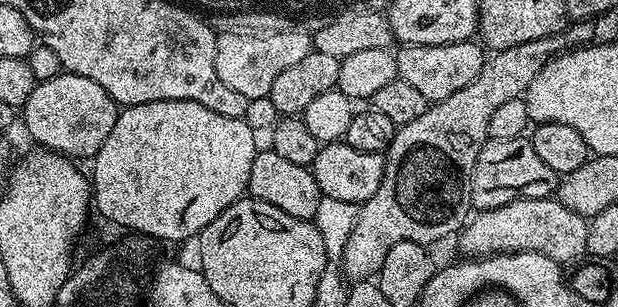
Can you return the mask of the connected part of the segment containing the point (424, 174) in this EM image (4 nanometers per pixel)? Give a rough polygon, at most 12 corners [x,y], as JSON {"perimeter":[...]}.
{"perimeter":[[582,20],[488,55],[469,86],[396,127],[341,271],[389,246],[454,237],[493,110],[548,60],[592,43]]}

